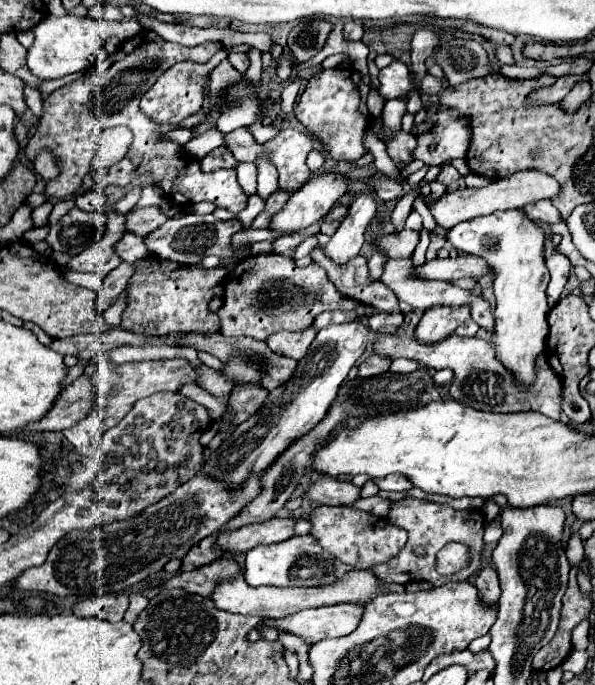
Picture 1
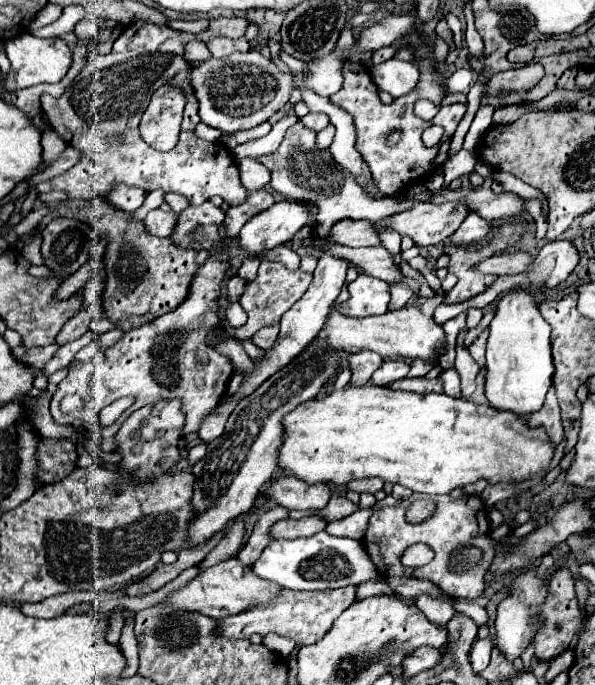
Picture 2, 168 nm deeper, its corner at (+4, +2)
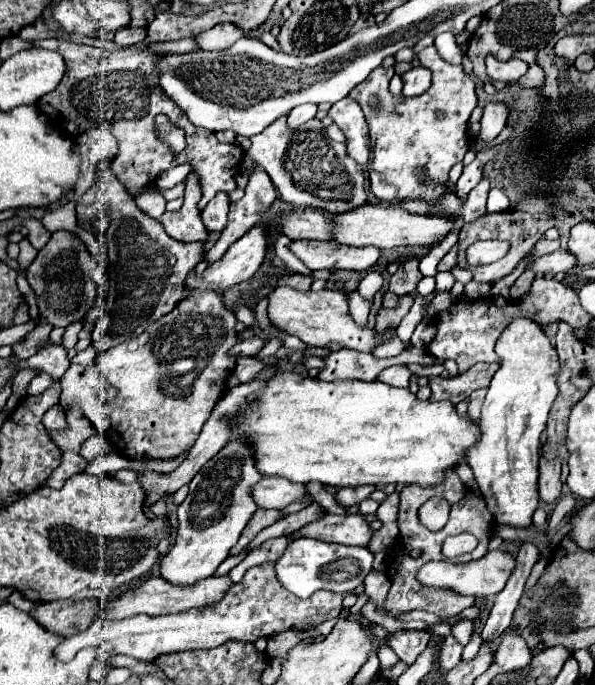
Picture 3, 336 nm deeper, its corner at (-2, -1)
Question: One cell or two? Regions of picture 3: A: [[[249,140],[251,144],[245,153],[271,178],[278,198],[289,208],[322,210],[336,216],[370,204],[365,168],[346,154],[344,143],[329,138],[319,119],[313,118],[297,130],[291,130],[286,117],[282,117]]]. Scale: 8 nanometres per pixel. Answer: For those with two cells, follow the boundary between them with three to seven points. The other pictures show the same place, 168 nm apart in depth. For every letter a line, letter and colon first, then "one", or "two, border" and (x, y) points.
A: one

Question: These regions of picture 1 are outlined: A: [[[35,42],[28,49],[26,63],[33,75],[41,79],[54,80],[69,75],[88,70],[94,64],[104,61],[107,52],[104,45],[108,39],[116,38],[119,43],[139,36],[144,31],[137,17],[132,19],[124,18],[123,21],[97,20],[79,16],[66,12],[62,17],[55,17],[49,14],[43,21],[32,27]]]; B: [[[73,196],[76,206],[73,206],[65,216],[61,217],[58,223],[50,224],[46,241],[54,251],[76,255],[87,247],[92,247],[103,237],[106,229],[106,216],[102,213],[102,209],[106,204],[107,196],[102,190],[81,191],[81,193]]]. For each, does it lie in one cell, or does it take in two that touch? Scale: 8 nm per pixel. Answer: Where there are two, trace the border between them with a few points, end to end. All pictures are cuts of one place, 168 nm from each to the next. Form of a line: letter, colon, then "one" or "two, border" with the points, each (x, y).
A: one
B: two, border (75, 206), (84, 210), (99, 210), (101, 212)

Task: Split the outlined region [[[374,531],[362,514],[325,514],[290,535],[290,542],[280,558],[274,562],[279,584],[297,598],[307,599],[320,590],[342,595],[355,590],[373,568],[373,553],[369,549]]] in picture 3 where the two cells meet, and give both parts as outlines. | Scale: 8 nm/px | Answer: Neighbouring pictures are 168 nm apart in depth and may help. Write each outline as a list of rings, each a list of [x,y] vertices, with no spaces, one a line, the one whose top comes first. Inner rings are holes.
[[[325,514],[306,526],[299,527],[290,539],[314,538],[323,542],[343,544],[344,546],[369,547],[374,531],[362,514]]]
[[[314,538],[290,539],[286,550],[274,562],[274,571],[279,584],[297,598],[307,599],[320,590],[333,591],[342,595],[355,590],[372,571],[374,556],[369,547],[344,546],[323,542]]]

